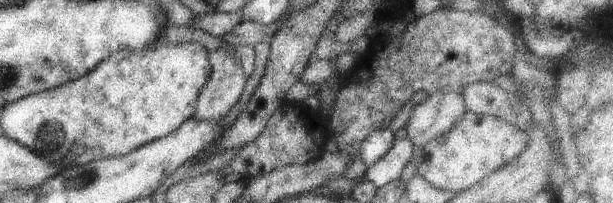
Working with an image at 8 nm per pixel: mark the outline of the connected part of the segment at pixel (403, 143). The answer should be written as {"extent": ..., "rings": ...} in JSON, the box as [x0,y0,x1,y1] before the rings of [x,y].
{"extent":[364,140,415,187],"rings":[[[395,140],[385,156],[373,162],[366,170],[364,178],[374,186],[381,187],[394,179],[400,179],[406,163],[412,158],[415,146],[408,140]]]}

